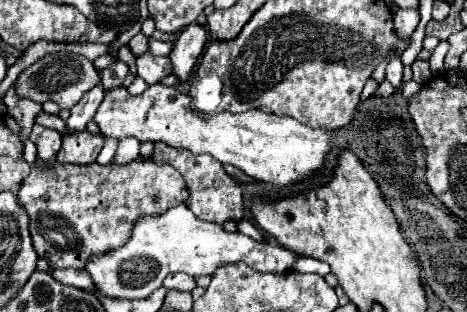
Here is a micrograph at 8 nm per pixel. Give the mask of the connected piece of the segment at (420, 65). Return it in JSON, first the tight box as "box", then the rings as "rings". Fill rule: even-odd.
{"box":[411,59,433,85],"rings":[[[416,59],[411,65],[411,69],[413,72],[413,80],[420,85],[428,83],[428,81],[433,77],[429,69],[428,61]]]}

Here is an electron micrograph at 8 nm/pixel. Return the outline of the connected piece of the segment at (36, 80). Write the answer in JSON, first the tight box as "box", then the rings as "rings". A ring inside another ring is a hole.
{"box":[14,51,100,107],"rings":[[[60,51],[60,53],[44,55],[34,65],[24,69],[14,83],[14,89],[16,89],[18,97],[28,97],[36,103],[46,103],[46,101],[54,99],[54,103],[58,103],[58,105],[74,107],[82,99],[84,91],[88,91],[90,87],[96,85],[96,79],[100,79],[98,71],[88,59],[84,59],[82,55],[76,55],[76,53]]]}

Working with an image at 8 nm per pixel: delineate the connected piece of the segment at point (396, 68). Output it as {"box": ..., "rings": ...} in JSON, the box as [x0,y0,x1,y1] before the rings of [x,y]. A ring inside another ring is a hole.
{"box":[385,57,403,88],"rings":[[[392,57],[390,63],[386,67],[385,78],[393,85],[393,87],[400,88],[403,78],[403,64],[400,57]]]}

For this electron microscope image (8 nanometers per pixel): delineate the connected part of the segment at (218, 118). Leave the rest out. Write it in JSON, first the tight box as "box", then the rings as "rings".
{"box":[94,85,332,185],"rings":[[[150,85],[142,95],[130,95],[126,87],[106,91],[94,121],[102,135],[116,139],[136,137],[138,141],[154,143],[164,141],[192,153],[208,153],[220,163],[242,169],[252,179],[262,179],[274,185],[290,185],[314,175],[316,169],[322,169],[332,135],[328,129],[312,129],[296,119],[278,117],[260,109],[244,113],[200,113],[192,109],[188,93],[164,85]]]}

